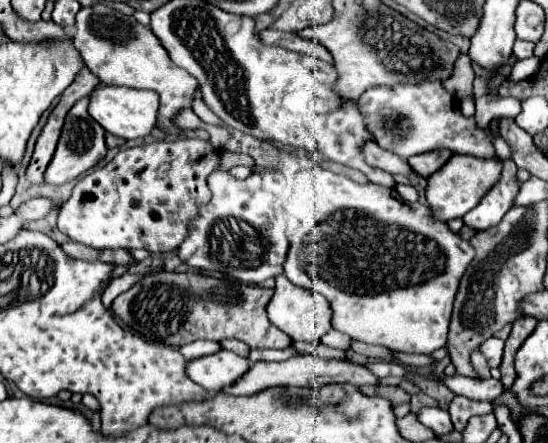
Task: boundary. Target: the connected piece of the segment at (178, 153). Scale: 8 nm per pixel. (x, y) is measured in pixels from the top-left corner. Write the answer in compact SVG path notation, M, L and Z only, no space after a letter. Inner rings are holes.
M201 138L153 142L121 150L103 168L95 168L75 184L69 200L61 206L57 228L71 240L97 250L145 248L149 252L173 252L189 236L189 222L199 216L199 208L209 204L211 190L207 186L207 178L219 168L219 160L221 150Z

